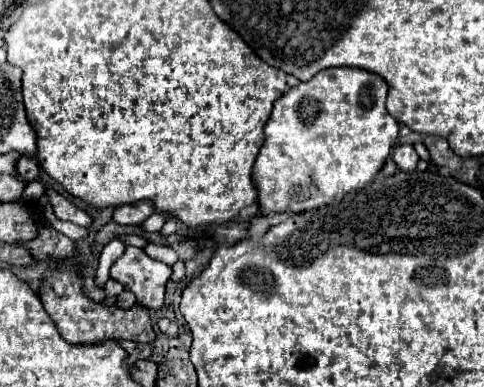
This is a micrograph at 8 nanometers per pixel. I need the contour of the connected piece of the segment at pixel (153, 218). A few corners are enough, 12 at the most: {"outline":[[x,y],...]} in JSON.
{"outline":[[150,214],[142,228],[146,234],[158,232],[168,220],[166,214]]}

